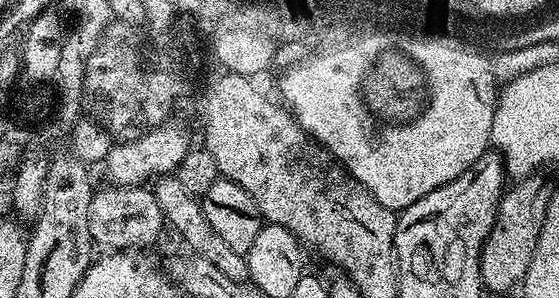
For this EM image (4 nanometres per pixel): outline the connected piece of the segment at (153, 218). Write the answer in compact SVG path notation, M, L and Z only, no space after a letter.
M145 186L98 187L87 210L87 226L91 226L94 245L105 250L145 250L161 236L166 227L165 215L159 210L152 191Z

